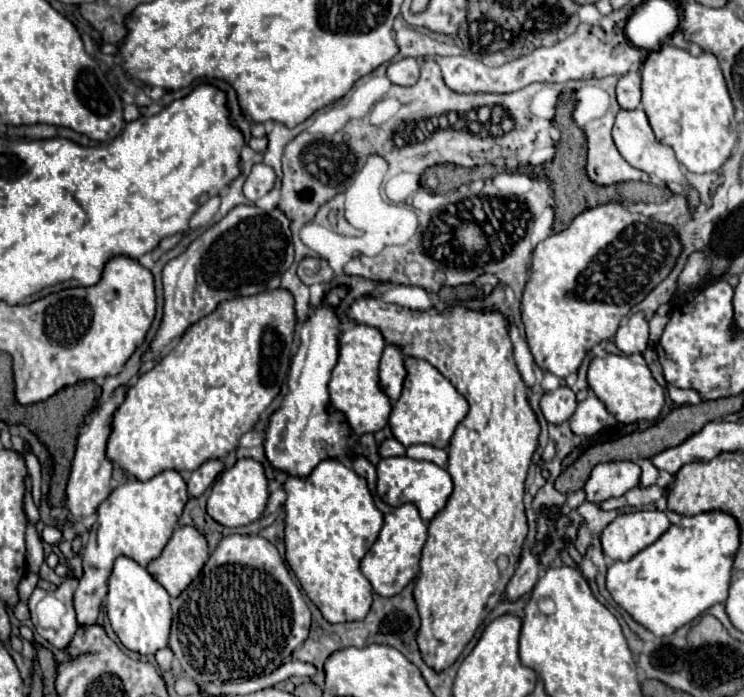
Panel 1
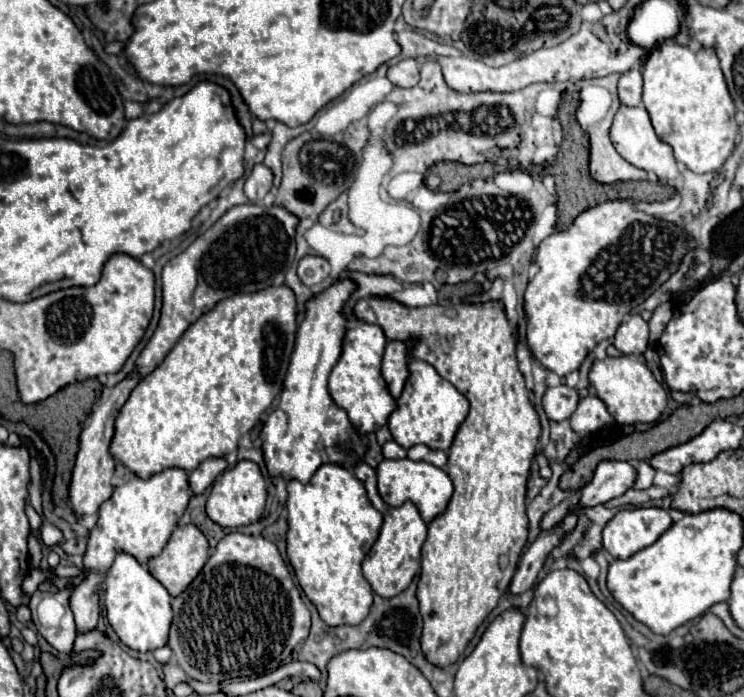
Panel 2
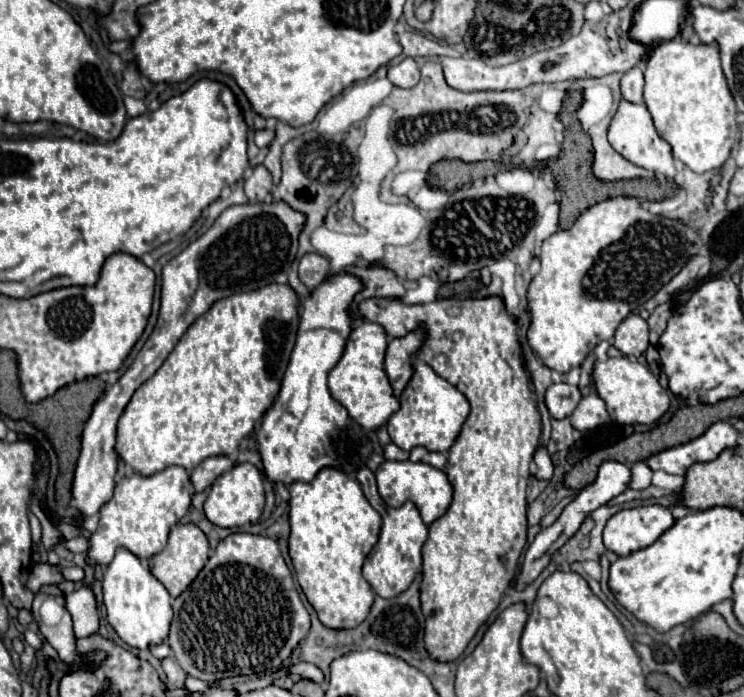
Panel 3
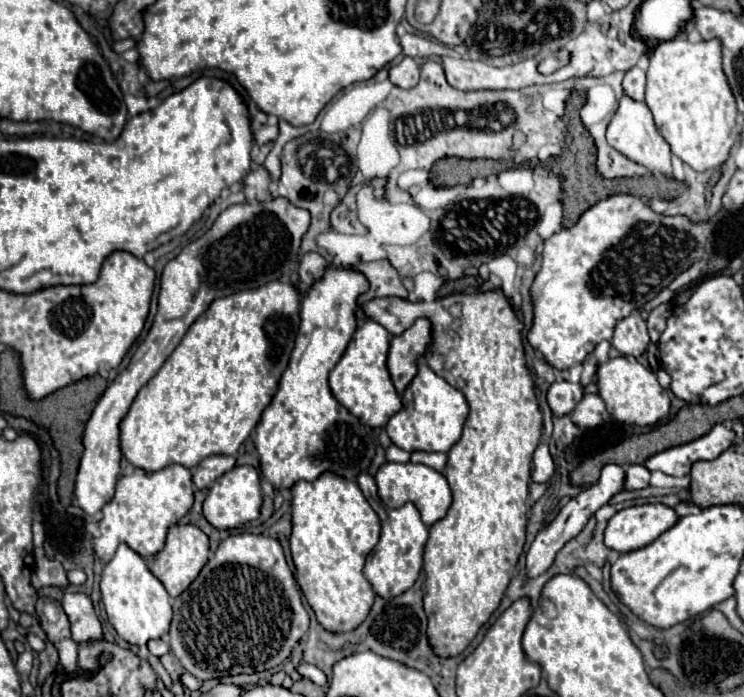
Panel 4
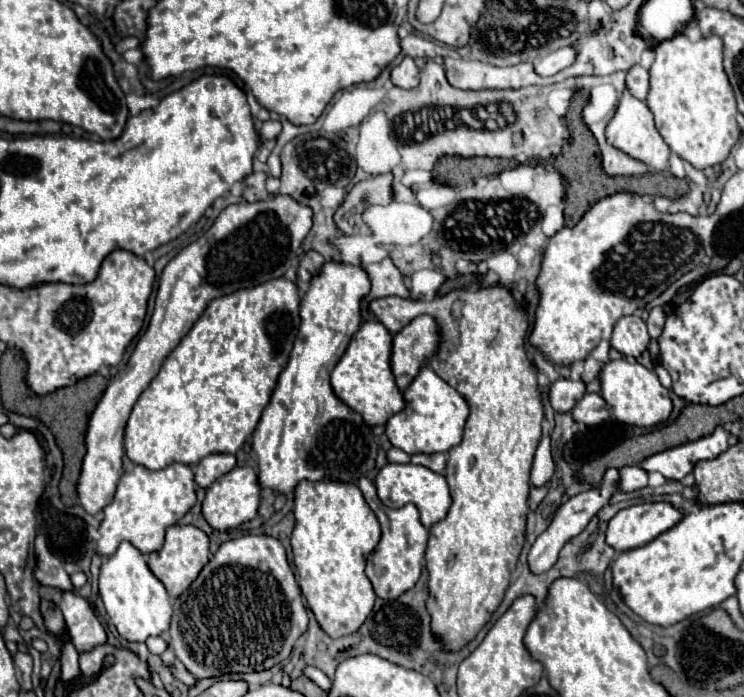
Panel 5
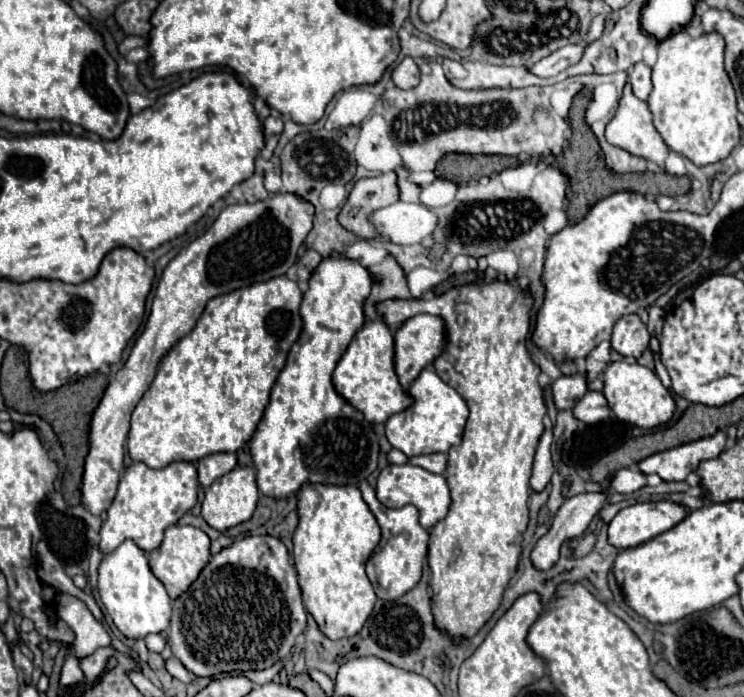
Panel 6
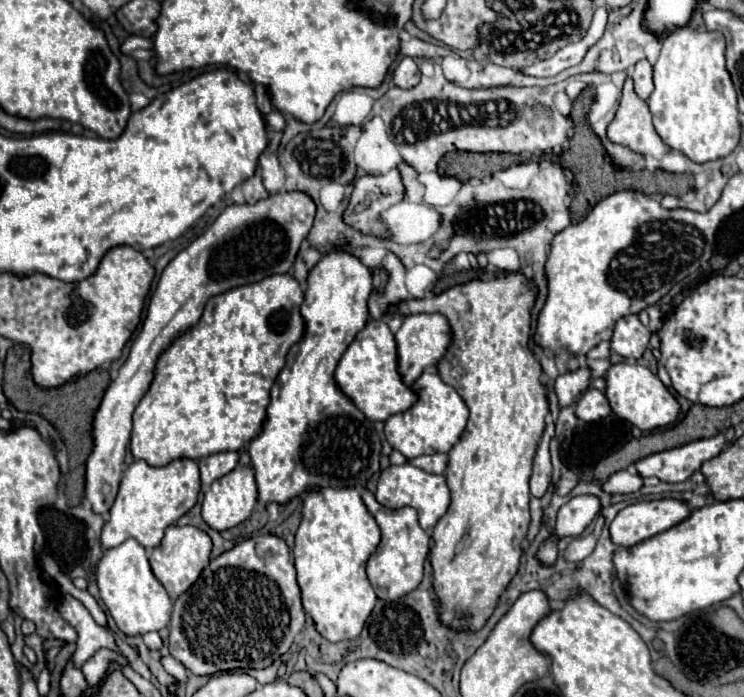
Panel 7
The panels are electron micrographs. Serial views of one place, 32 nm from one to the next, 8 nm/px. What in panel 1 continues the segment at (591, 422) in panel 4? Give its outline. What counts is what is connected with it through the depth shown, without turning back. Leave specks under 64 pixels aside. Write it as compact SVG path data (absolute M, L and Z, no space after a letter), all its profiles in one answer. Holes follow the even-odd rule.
M590 394L586 400L582 400L570 418L570 428L578 436L592 436L612 424L614 424L612 414L606 410L606 406L594 394Z

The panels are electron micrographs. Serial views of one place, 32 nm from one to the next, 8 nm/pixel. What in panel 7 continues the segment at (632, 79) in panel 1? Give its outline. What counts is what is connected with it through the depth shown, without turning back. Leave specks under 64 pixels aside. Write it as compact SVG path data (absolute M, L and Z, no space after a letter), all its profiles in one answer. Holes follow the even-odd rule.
M640 60L640 64L634 66L632 70L632 80L634 80L634 90L642 100L648 100L652 94L654 82L652 82L652 64L648 60Z

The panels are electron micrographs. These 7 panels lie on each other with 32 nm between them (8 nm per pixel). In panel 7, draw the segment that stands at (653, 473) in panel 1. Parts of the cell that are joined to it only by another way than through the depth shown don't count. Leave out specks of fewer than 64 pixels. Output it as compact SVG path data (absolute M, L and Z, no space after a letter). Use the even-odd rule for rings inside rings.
M620 470L616 474L612 474L604 484L602 490L606 494L628 494L628 492L636 492L642 486L642 478L636 474L630 474L628 470Z

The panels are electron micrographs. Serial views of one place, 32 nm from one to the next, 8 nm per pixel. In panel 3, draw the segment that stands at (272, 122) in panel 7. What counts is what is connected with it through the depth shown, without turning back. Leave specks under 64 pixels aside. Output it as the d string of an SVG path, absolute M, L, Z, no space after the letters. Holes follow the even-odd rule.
M262 128L262 130L254 132L254 142L256 142L258 148L268 146L274 138L276 138L276 130L272 130L272 128Z

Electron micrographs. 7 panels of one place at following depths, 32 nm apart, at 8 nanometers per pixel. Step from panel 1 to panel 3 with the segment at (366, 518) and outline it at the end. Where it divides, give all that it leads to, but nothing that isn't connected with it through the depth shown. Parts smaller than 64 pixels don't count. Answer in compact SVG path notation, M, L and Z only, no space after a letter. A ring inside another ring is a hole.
M326 468L312 482L294 482L288 490L292 528L288 544L298 584L326 628L356 628L374 600L372 586L362 576L362 564L378 542L380 514L364 498L360 484L334 468Z

